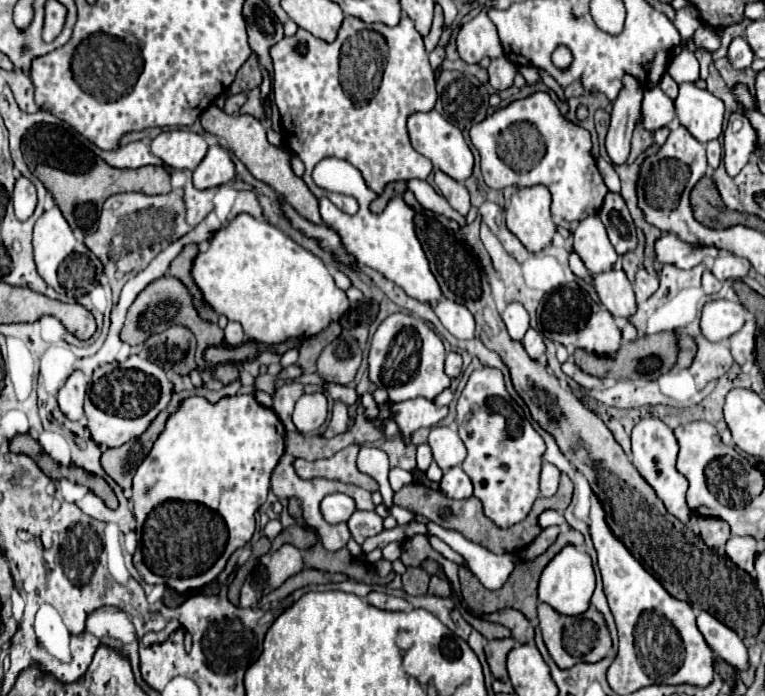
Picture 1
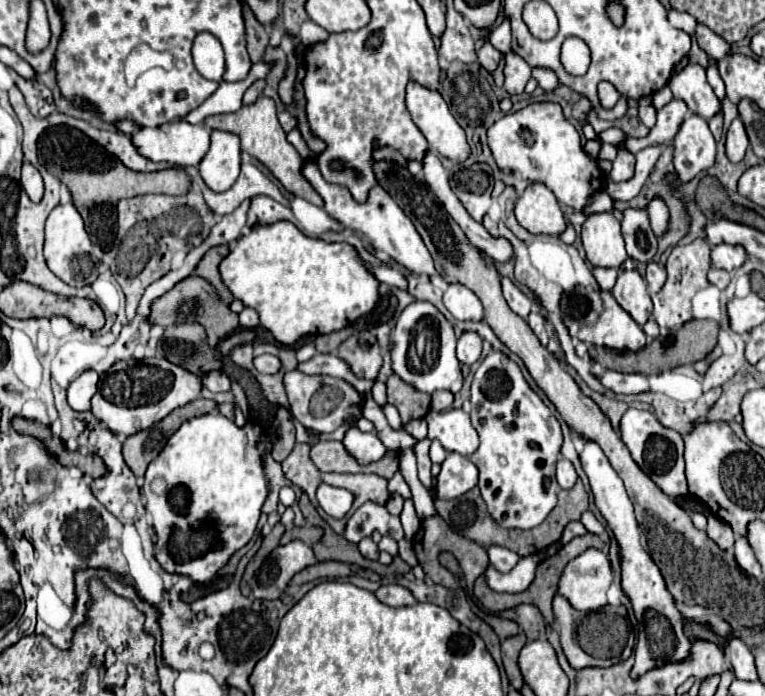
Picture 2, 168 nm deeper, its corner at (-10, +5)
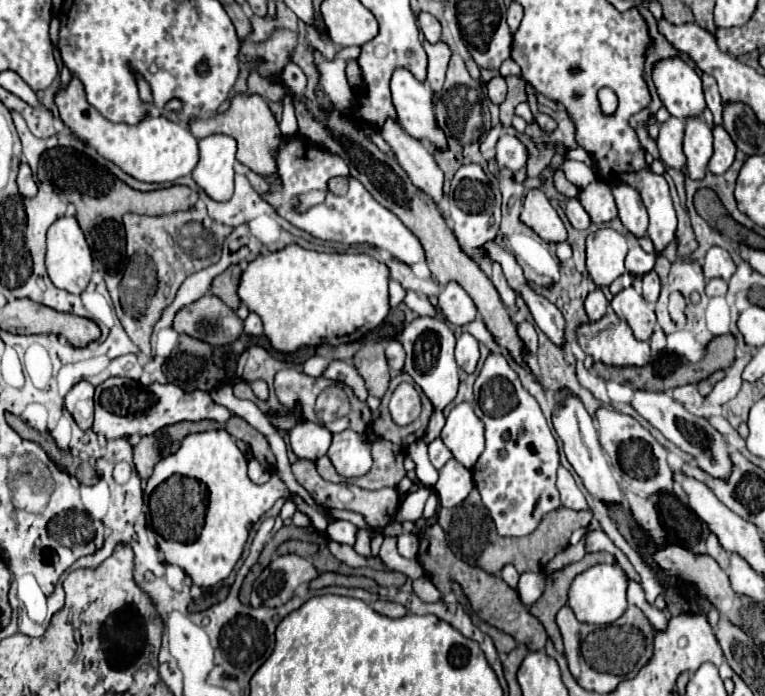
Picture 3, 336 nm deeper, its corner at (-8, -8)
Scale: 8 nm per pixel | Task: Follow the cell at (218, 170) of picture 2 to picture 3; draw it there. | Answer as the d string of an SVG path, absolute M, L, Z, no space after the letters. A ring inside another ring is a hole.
M209 135L199 141L199 163L193 169L193 179L215 201L229 201L233 195L235 151L237 151L237 143L229 135Z

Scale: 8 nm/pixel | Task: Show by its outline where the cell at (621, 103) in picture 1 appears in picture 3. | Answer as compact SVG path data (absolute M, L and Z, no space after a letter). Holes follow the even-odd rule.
M611 183L611 191L619 209L619 219L625 225L625 229L635 237L647 235L647 211L641 203L641 197L633 187L623 183Z

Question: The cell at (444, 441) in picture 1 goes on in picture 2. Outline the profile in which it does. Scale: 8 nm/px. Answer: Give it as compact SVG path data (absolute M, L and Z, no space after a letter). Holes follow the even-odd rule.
M447 410L447 412L429 412L425 416L429 424L429 440L439 440L447 452L459 452L471 456L479 446L479 436L469 422L465 410Z

